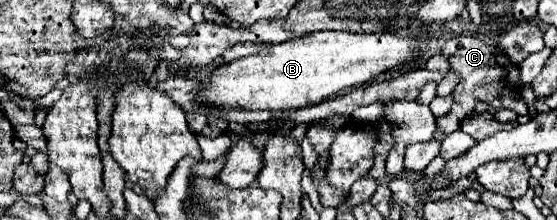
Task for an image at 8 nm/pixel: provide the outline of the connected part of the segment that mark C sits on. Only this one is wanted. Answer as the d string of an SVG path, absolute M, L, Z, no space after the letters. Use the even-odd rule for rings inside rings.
M460 34L460 36L452 36L450 40L446 40L446 46L442 48L442 56L450 62L450 72L456 72L460 76L460 82L458 86L454 88L452 92L452 108L446 116L440 118L440 124L438 124L438 130L444 132L444 134L452 134L458 130L458 124L462 118L466 118L468 114L474 112L474 106L478 102L484 102L492 108L508 108L508 110L514 110L516 114L528 114L528 106L524 102L524 98L520 96L522 92L522 82L520 82L520 66L514 64L498 46L498 36L496 34Z

